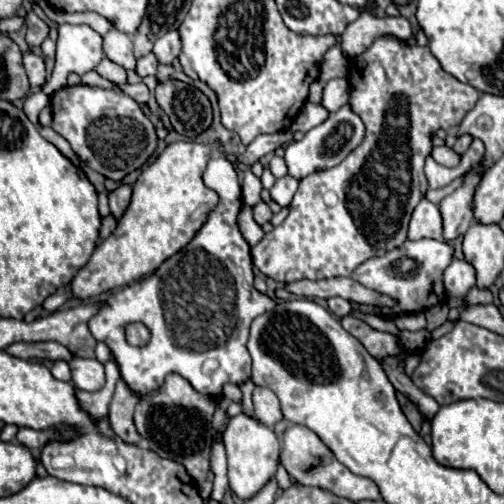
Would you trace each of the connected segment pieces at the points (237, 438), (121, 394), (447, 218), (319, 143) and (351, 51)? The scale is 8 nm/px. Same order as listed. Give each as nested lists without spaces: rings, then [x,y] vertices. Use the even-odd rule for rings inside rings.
[[[244,413],[230,417],[224,431],[224,447],[228,455],[228,483],[234,495],[250,499],[270,477],[274,477],[280,457],[280,441],[276,433],[270,427],[262,425],[256,417],[248,417]]]
[[[118,379],[116,383],[116,391],[112,395],[112,401],[110,401],[110,425],[116,433],[116,437],[120,437],[122,441],[128,441],[128,443],[140,443],[140,435],[134,427],[134,421],[132,421],[132,413],[134,413],[134,407],[136,407],[136,401],[140,401],[138,393],[134,393],[124,379]]]
[[[468,175],[464,185],[456,189],[452,195],[442,199],[440,213],[444,221],[442,241],[454,241],[464,235],[472,225],[472,189],[476,187],[478,175]]]
[[[350,103],[344,105],[342,109],[338,109],[336,113],[330,113],[328,119],[324,123],[320,123],[318,127],[310,129],[300,141],[292,141],[286,147],[286,165],[288,165],[288,175],[292,175],[294,179],[304,179],[306,175],[320,171],[320,169],[330,169],[340,165],[346,155],[356,149],[360,145],[360,141],[364,139],[364,123],[362,119],[352,111]]]
[[[366,11],[348,25],[342,33],[342,53],[346,59],[354,59],[362,55],[378,37],[394,35],[400,39],[412,37],[412,27],[404,17],[374,17]]]

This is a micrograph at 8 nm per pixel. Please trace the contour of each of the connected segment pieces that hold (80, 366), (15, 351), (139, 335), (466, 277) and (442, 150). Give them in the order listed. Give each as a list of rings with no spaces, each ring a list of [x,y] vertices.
[[[74,357],[70,361],[72,383],[82,391],[100,391],[104,387],[104,365],[96,359]]]
[[[12,343],[4,349],[8,355],[14,355],[18,359],[50,359],[50,361],[70,361],[72,353],[60,345],[60,343]]]
[[[128,325],[128,343],[130,345],[146,345],[148,333],[144,325]]]
[[[452,261],[444,271],[444,287],[448,299],[456,299],[468,293],[470,287],[474,287],[476,277],[472,265],[466,261]]]
[[[434,147],[432,151],[432,157],[436,163],[440,165],[446,165],[446,167],[456,167],[460,163],[460,157],[450,149],[450,147]]]

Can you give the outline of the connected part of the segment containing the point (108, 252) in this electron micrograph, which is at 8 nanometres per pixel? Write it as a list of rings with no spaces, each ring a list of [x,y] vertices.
[[[176,141],[170,143],[158,159],[148,165],[134,183],[132,201],[118,221],[116,231],[100,241],[94,255],[70,283],[70,295],[76,299],[98,297],[116,287],[124,287],[144,275],[154,273],[168,257],[178,253],[204,225],[208,213],[216,207],[216,193],[202,183],[202,171],[216,145]]]

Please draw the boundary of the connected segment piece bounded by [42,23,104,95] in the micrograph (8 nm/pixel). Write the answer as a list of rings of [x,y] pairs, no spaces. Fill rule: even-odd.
[[[64,23],[58,27],[56,41],[56,63],[50,79],[44,83],[42,91],[52,95],[66,87],[70,73],[84,75],[104,59],[102,37],[88,25]]]

